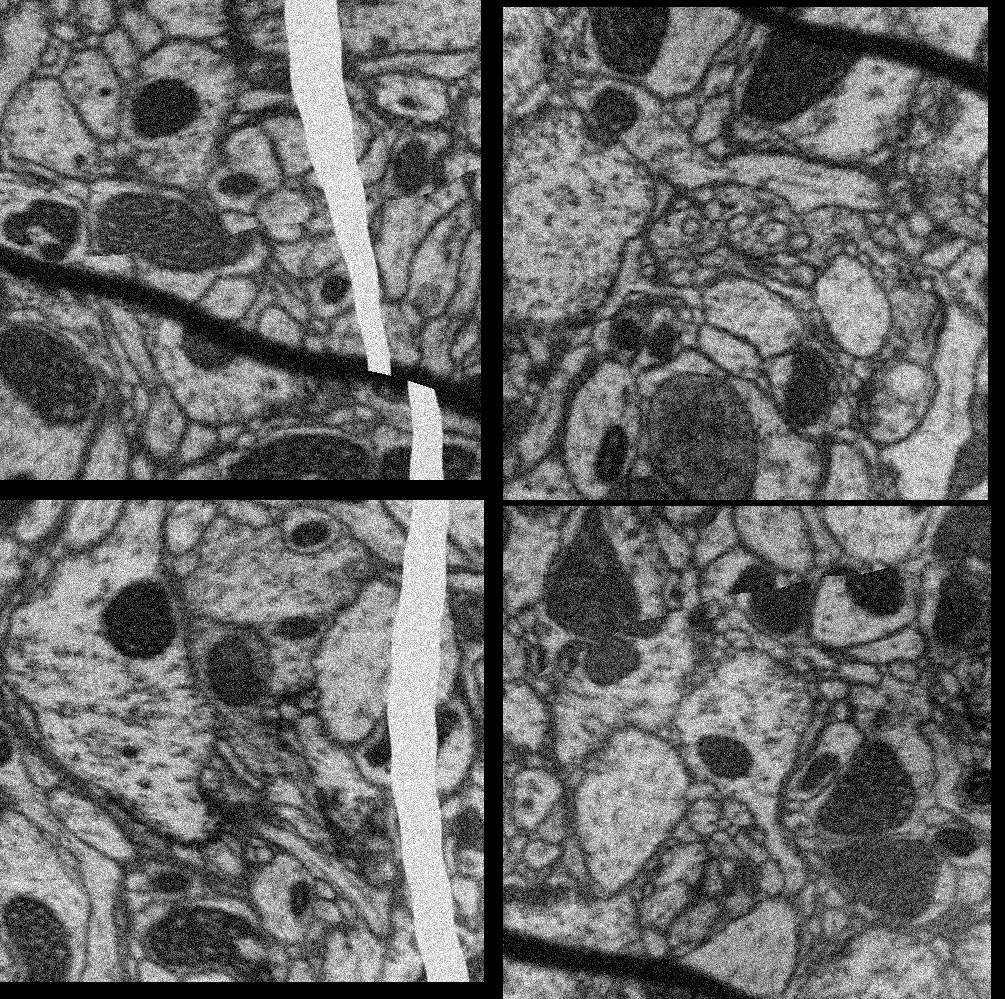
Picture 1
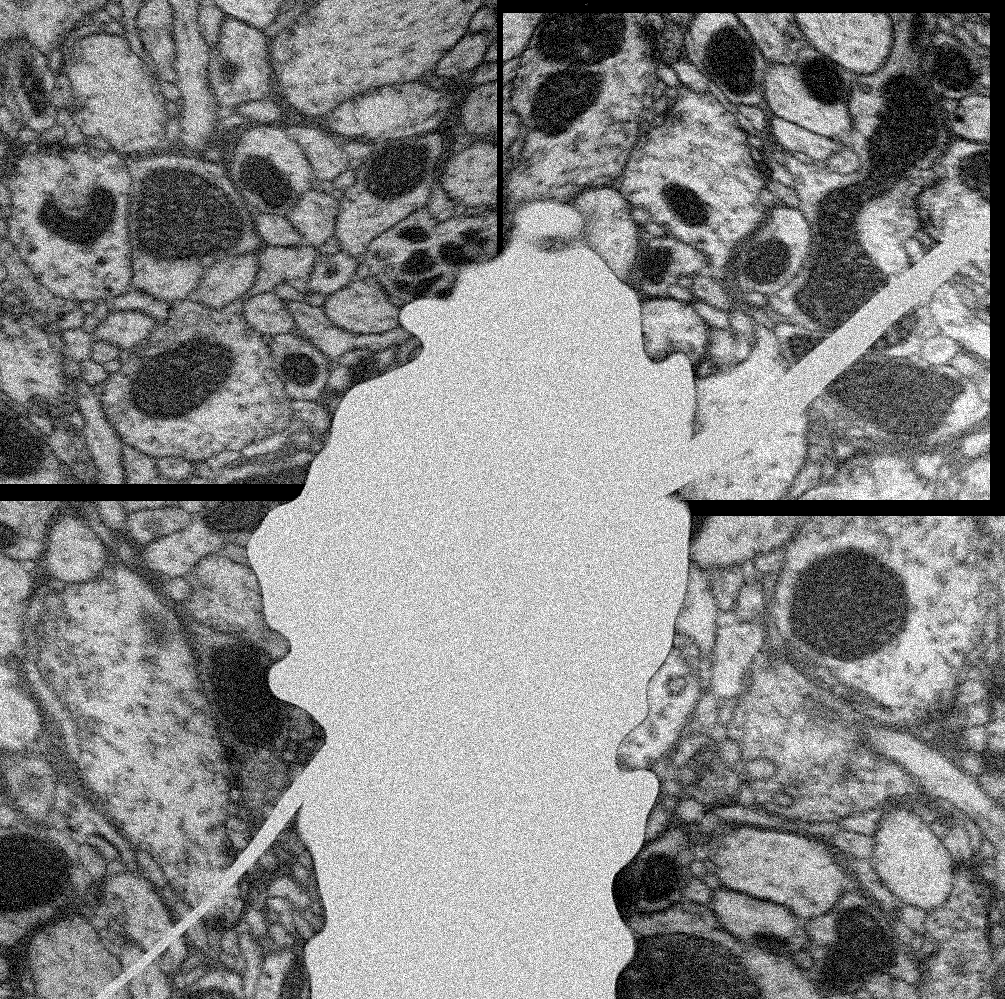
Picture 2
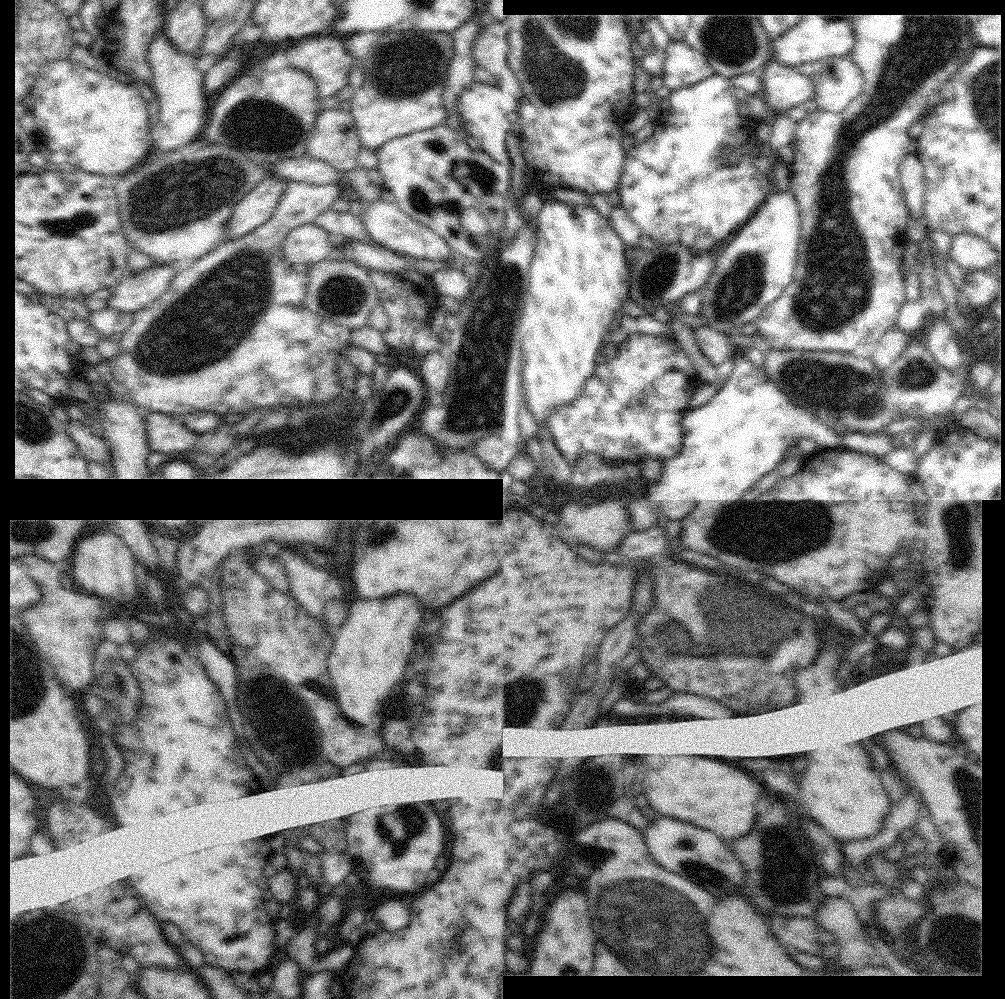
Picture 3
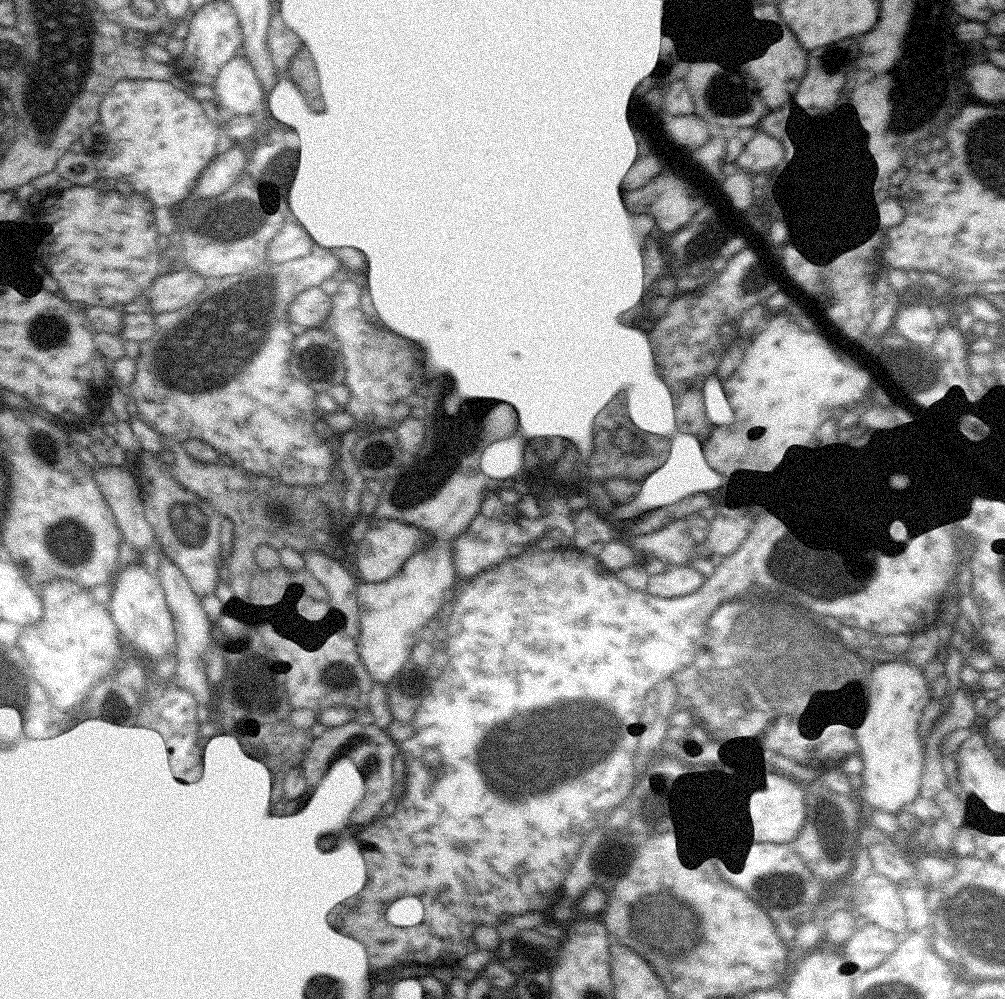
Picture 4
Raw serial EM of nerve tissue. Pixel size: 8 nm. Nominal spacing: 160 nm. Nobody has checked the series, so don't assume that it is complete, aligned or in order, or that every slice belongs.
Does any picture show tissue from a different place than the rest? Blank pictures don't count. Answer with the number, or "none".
none

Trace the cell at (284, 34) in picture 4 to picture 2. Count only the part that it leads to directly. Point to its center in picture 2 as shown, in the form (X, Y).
(241, 70)

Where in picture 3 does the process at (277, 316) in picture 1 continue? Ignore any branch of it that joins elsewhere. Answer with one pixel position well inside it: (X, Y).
(306, 244)

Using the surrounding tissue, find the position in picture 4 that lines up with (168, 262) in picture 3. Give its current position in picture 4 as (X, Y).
(189, 286)

